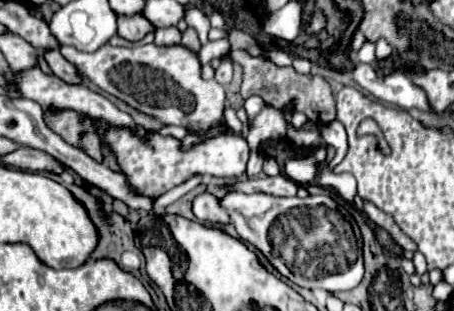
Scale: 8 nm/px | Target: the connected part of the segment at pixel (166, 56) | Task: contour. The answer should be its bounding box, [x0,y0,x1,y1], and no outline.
[61,44,225,130]

